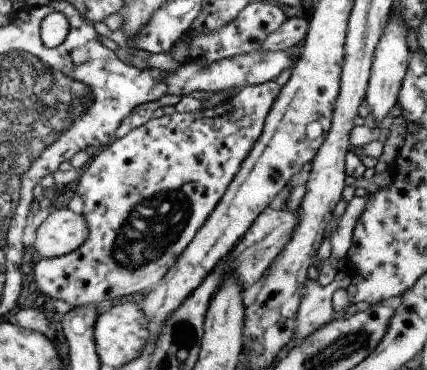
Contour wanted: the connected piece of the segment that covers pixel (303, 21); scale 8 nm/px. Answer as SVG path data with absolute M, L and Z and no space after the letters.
M290 17L274 31L272 35L266 36L262 43L262 49L266 51L288 51L292 46L304 40L307 33L308 20L306 17Z

